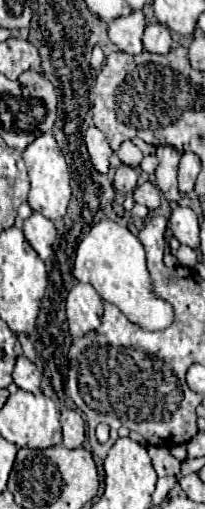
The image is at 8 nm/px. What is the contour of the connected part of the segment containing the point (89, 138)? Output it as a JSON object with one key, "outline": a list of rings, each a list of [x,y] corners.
{"outline":[[[89,127],[85,131],[85,143],[87,143],[87,151],[91,155],[91,163],[95,165],[95,169],[99,173],[107,173],[113,149],[109,147],[109,139],[105,137],[105,133],[101,133],[97,127]]]}

